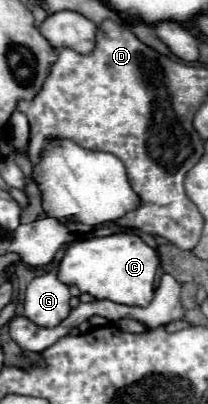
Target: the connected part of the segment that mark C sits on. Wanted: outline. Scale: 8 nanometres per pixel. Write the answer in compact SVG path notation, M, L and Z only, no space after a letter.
M119 233L119 235L107 235L107 237L89 237L67 245L65 255L59 261L57 279L63 281L65 285L75 285L81 293L89 293L95 299L109 299L121 305L145 307L153 299L153 279L155 279L157 265L159 265L159 255L139 235Z

